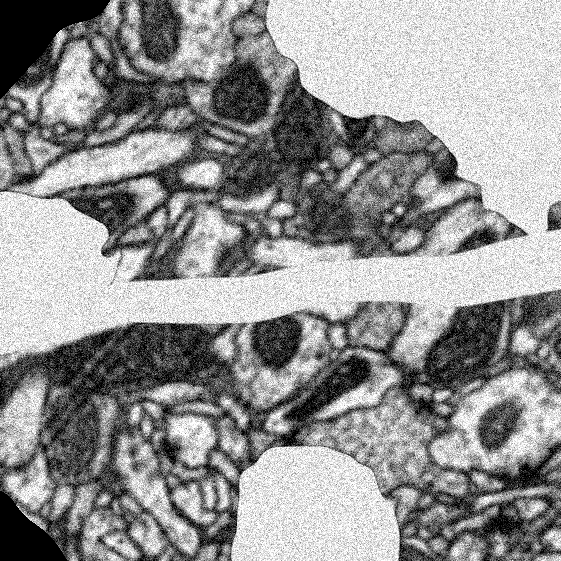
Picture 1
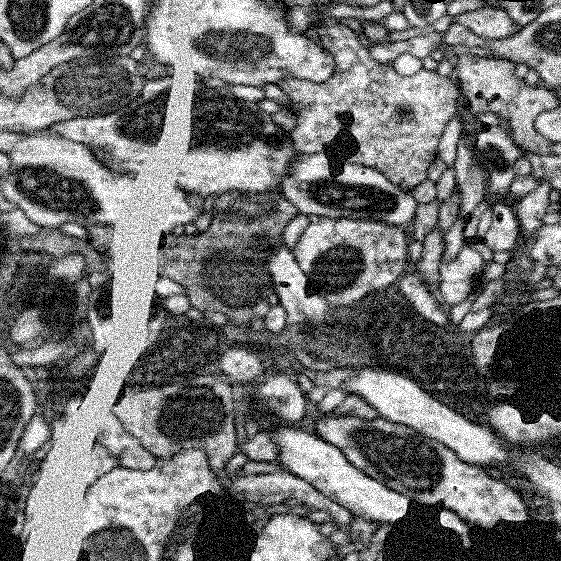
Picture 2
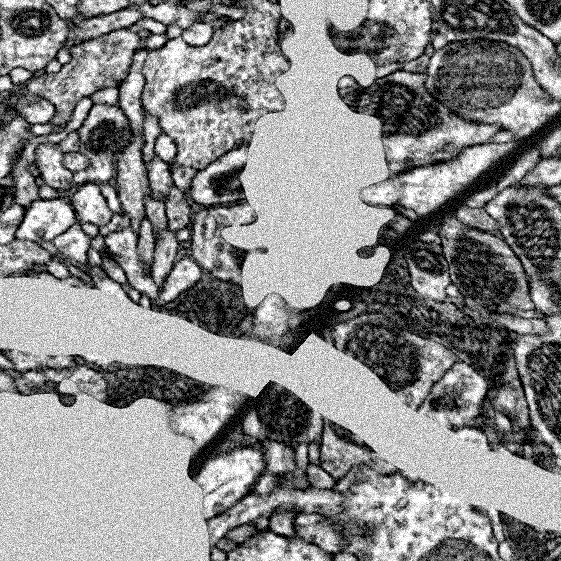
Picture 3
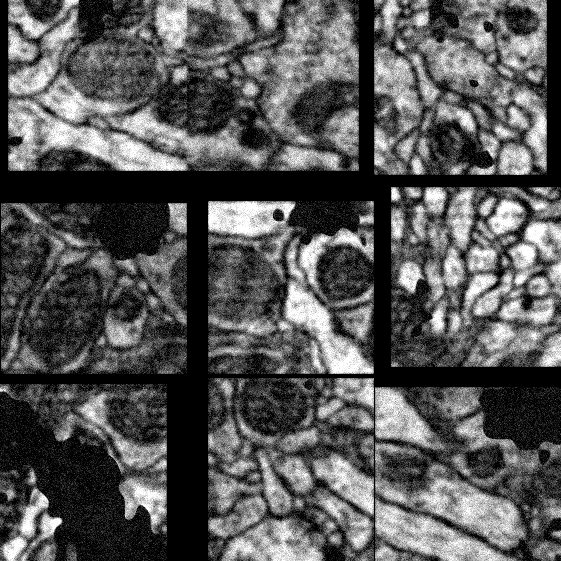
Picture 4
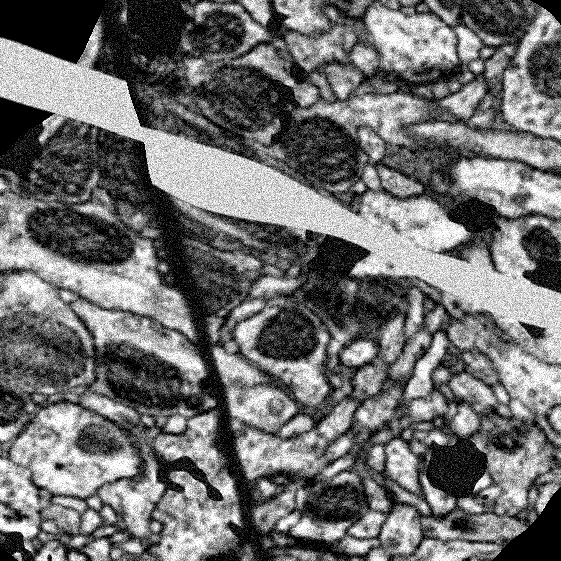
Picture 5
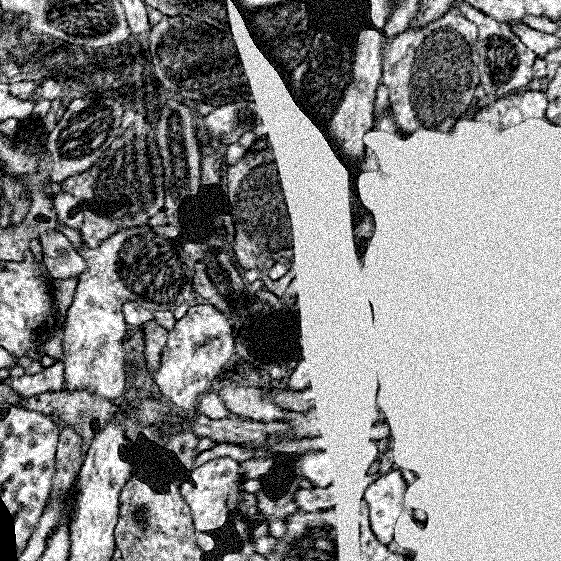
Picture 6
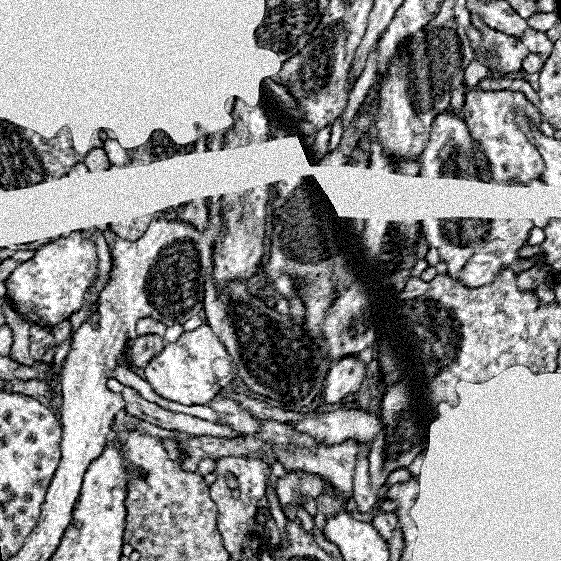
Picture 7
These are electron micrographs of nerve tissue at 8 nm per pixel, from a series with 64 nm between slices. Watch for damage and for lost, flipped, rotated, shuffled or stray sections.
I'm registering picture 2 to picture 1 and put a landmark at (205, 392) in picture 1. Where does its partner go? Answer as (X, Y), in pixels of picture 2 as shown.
(414, 288)

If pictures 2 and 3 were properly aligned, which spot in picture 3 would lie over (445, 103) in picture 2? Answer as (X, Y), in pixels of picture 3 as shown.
(152, 79)

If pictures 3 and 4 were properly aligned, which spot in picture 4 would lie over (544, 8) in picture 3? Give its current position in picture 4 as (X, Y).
(45, 9)

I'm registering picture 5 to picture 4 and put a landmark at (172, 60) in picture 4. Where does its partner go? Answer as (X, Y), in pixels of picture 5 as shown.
(81, 391)

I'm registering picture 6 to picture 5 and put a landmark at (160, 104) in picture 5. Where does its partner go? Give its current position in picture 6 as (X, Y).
(170, 115)

